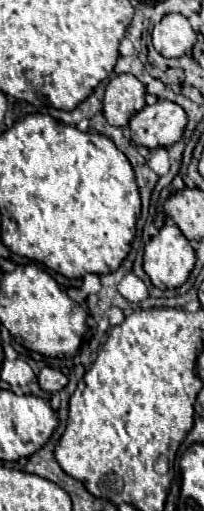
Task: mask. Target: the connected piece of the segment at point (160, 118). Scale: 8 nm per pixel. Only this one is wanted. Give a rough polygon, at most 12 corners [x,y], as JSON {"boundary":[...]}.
{"boundary":[[167,99],[129,121],[133,143],[169,147],[183,137],[185,111]]}

